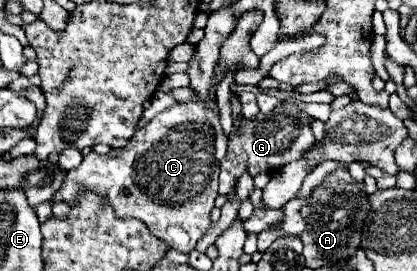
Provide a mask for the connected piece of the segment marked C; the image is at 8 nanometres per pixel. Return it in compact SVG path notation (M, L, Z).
M196 96L194 102L178 102L176 106L156 114L142 130L136 130L124 148L110 150L104 156L88 152L82 164L66 174L50 204L66 202L74 206L80 194L94 192L102 200L102 206L110 206L118 218L138 218L148 226L150 234L168 244L168 248L189 253L196 248L196 242L212 228L210 210L214 208L214 200L218 196L218 174L220 162L226 156L226 144L228 138L220 126L216 96L210 96L208 100L200 100Z

